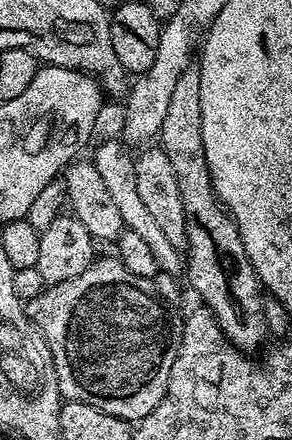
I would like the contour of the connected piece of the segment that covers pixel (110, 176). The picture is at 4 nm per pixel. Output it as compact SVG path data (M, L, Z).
M117 138L114 139L100 144L95 149L94 155L92 154L92 161L104 180L109 195L112 196L112 202L120 213L123 228L138 234L148 245L148 249L152 249L152 257L156 257L159 272L167 271L168 274L177 276L184 267L183 256L180 254L179 248L174 247L172 241L168 241L168 237L164 237L160 224L152 218L150 210L144 206L144 200L141 199L140 192L136 189L135 156Z

